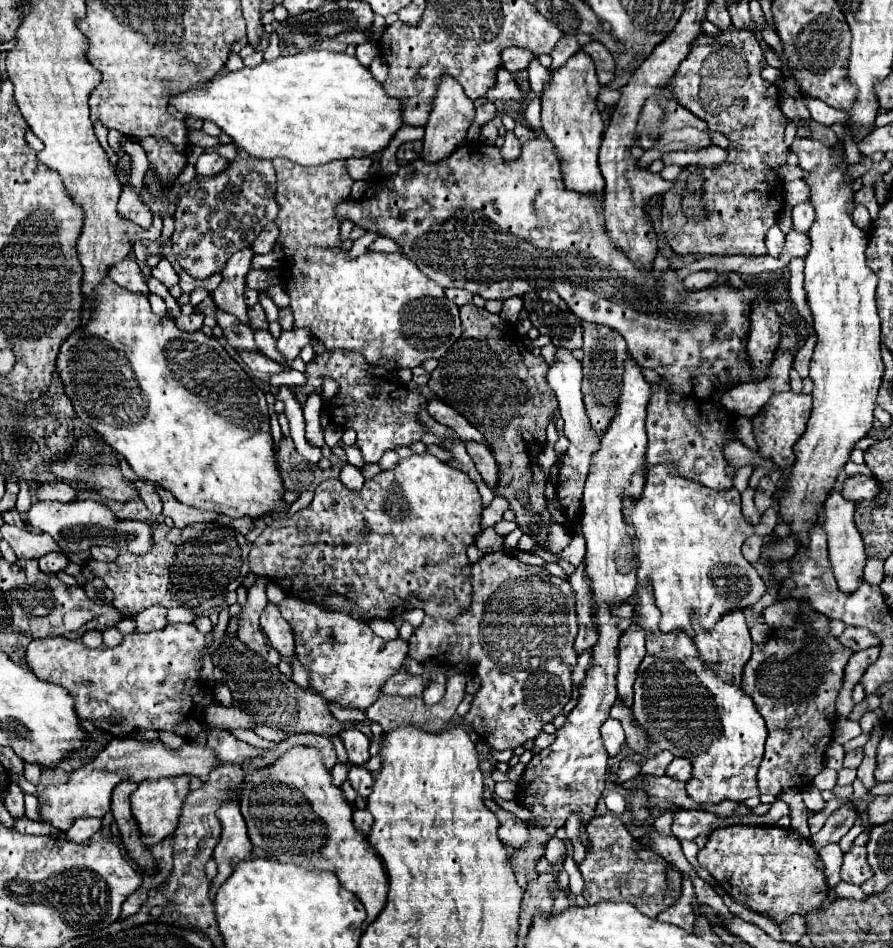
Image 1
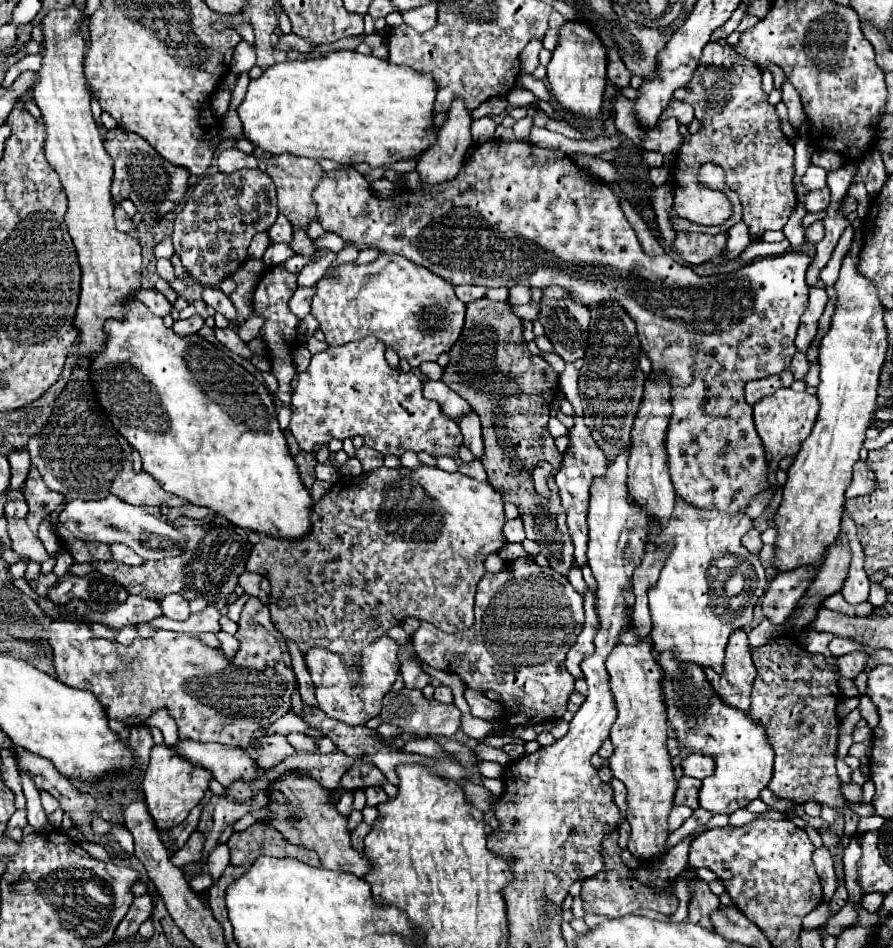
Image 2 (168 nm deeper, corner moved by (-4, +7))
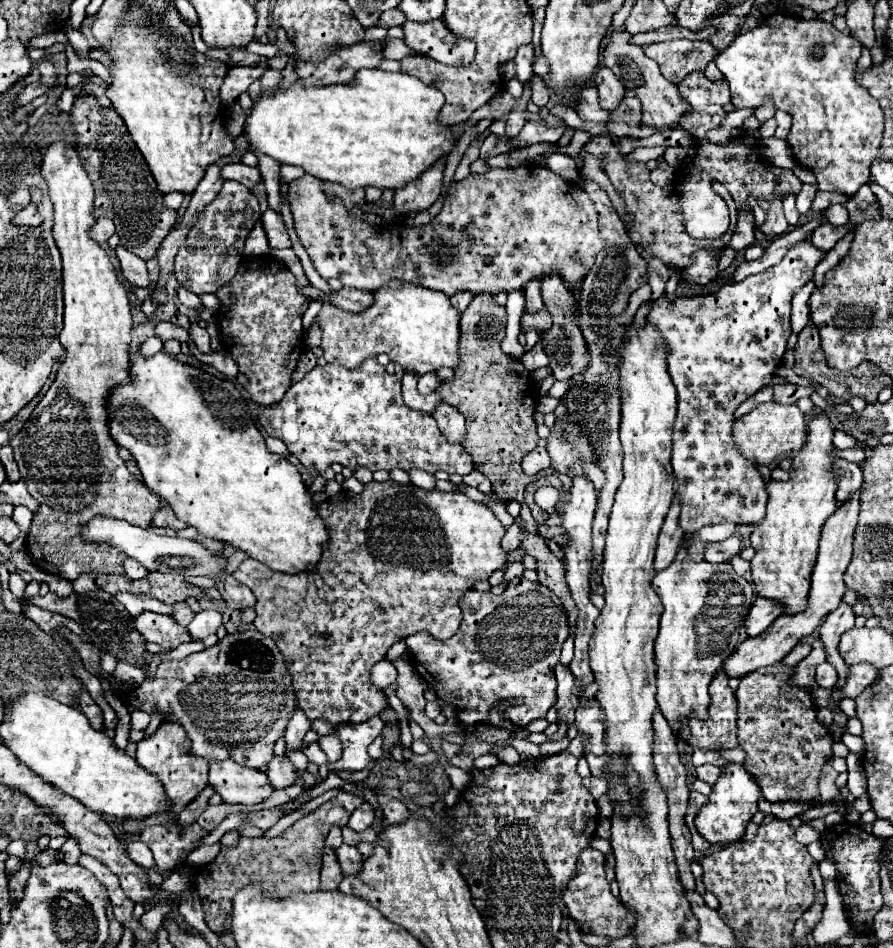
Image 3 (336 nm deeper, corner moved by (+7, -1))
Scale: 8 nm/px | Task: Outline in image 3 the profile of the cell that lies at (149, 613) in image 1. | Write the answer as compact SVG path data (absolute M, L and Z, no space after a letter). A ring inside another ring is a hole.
M180 602L180 604L174 604L172 606L172 618L176 620L176 624L180 624L180 626L186 626L192 618L194 618L194 612L188 608L188 604L186 602Z

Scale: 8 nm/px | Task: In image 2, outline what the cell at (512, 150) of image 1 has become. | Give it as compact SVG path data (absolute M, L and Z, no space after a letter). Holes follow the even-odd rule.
M525 116L525 118L521 118L521 120L517 120L517 122L515 122L513 130L515 130L517 138L529 138L531 126L533 126L533 120L531 120L529 116Z

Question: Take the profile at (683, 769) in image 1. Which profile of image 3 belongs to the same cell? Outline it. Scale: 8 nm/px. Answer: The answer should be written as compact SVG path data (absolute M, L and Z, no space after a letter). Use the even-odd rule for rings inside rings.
M702 764L702 766L696 768L696 778L704 780L704 782L708 782L708 784L714 784L718 776L720 776L720 768L716 768L716 766L712 766L712 764Z

